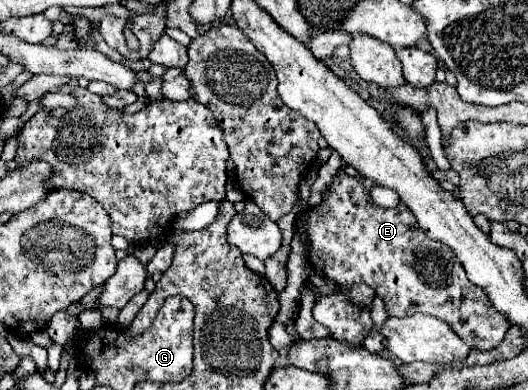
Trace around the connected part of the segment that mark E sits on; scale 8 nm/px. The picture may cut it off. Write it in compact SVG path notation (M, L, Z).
M338 172L324 200L312 208L306 228L310 264L338 286L338 290L326 296L318 292L314 308L316 322L322 322L332 338L352 346L362 345L374 324L370 311L349 300L348 288L368 284L384 300L388 316L410 316L416 312L434 316L444 320L476 350L492 350L504 340L510 328L506 318L496 312L486 292L468 280L454 250L430 240L404 204L398 208L376 206L356 178Z

